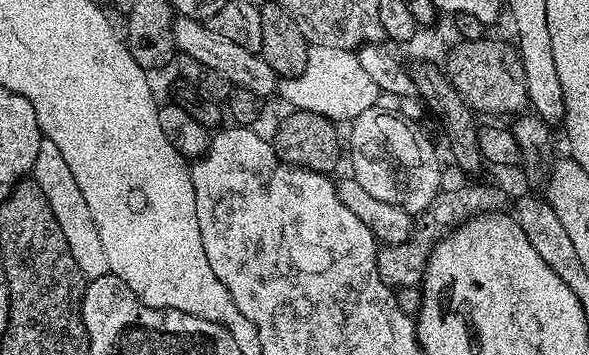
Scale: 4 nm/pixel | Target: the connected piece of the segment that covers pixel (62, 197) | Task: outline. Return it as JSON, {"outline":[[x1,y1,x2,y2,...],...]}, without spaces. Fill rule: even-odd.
{"outline":[[44,139,37,153,33,177,37,185,41,185,41,193,45,193,45,201,49,201,53,217,57,217,61,233,65,233,65,241,69,241,69,253,73,253,73,261,77,261,77,269,81,269,84,280,90,281,108,274,109,260,105,257,101,237,97,234,97,224,89,213,89,204,86,203,85,196,77,186,77,181,73,181,73,173,69,173,69,165,65,165,65,157,61,157,53,141]]}

